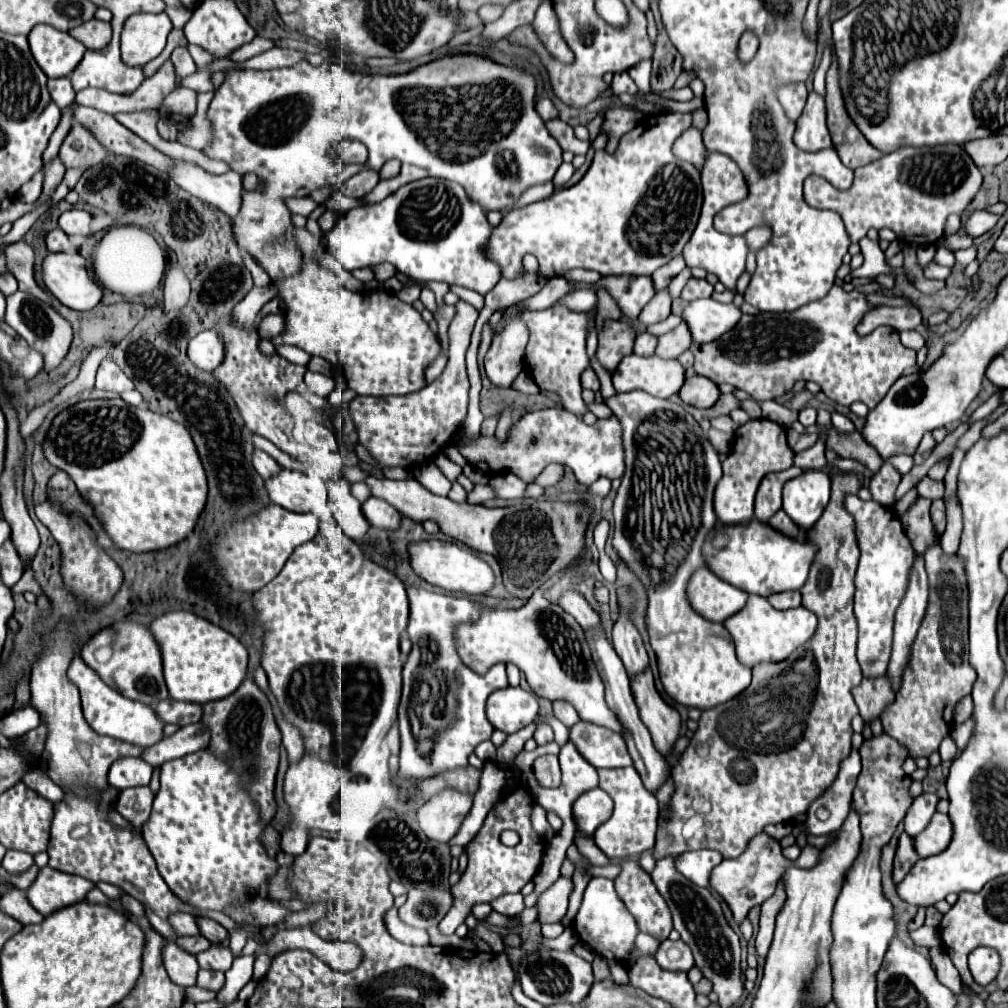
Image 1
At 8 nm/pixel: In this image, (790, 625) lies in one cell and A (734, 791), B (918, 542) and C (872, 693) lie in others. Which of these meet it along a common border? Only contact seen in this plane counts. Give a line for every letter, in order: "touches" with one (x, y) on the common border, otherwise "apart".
A: touches (798, 646)
B: apart
C: apart

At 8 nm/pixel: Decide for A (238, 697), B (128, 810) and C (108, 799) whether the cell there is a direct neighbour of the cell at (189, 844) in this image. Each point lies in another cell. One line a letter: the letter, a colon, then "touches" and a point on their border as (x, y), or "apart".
A: touches (239, 783)
B: touches (149, 815)
C: touches (163, 878)

